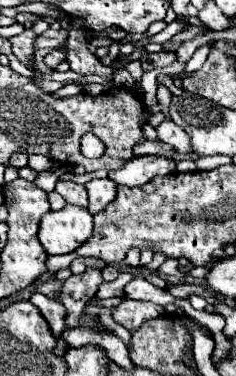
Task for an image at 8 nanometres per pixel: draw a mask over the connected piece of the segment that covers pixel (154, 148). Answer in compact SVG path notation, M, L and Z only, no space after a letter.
M143 140L135 146L135 156L149 156L149 154L163 154L163 156L171 158L175 154L175 150L169 144L151 142L151 140Z

